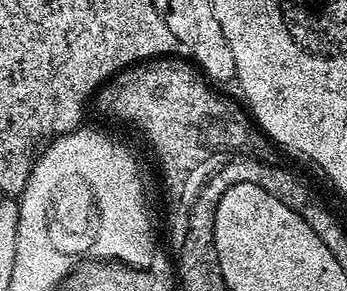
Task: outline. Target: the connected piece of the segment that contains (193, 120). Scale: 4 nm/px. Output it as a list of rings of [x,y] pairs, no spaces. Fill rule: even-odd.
[[[161,57],[119,71],[96,92],[94,104],[116,119],[133,123],[144,134],[153,156],[162,153],[170,159],[172,151],[190,151],[200,145],[226,145],[238,149],[238,157],[271,160],[273,144],[256,126],[251,114],[239,102],[231,103],[226,96],[215,95],[209,80],[191,62],[175,63],[174,60]]]

